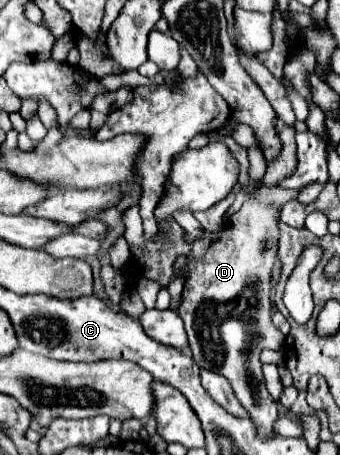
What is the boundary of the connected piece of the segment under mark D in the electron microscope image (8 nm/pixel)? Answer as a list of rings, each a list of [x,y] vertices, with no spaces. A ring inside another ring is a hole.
[[[232,137],[226,139],[234,159],[240,163],[238,185],[250,195],[238,213],[232,215],[230,227],[218,233],[204,233],[200,243],[184,243],[184,231],[172,221],[172,243],[162,243],[160,239],[146,241],[142,237],[142,219],[136,205],[130,205],[122,213],[126,225],[124,239],[140,265],[144,277],[162,283],[164,287],[174,279],[174,261],[178,255],[188,255],[190,265],[186,269],[184,283],[184,303],[178,315],[184,321],[188,333],[188,345],[192,359],[202,369],[218,369],[234,389],[234,395],[242,407],[250,413],[258,437],[270,439],[276,435],[274,421],[278,419],[278,405],[266,389],[266,379],[262,375],[260,353],[262,349],[282,349],[284,335],[272,323],[272,269],[278,261],[278,241],[280,241],[280,205],[260,201],[256,183],[250,181],[250,161],[248,151],[240,147]],[[222,367],[222,369],[220,369]]]

